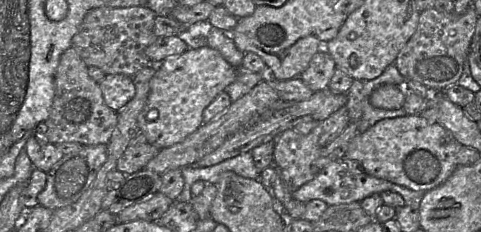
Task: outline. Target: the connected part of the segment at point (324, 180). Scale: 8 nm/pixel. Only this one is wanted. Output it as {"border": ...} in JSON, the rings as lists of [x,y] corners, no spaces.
{"border":[[[333,161],[321,172],[319,172],[313,180],[294,190],[292,192],[292,197],[303,203],[307,203],[311,200],[322,200],[329,206],[332,206],[352,202],[361,202],[363,199],[372,194],[381,194],[384,191],[393,191],[398,193],[403,197],[406,205],[418,211],[425,194],[425,192],[416,192],[390,181],[368,175],[367,173],[353,174],[341,161]]]}

